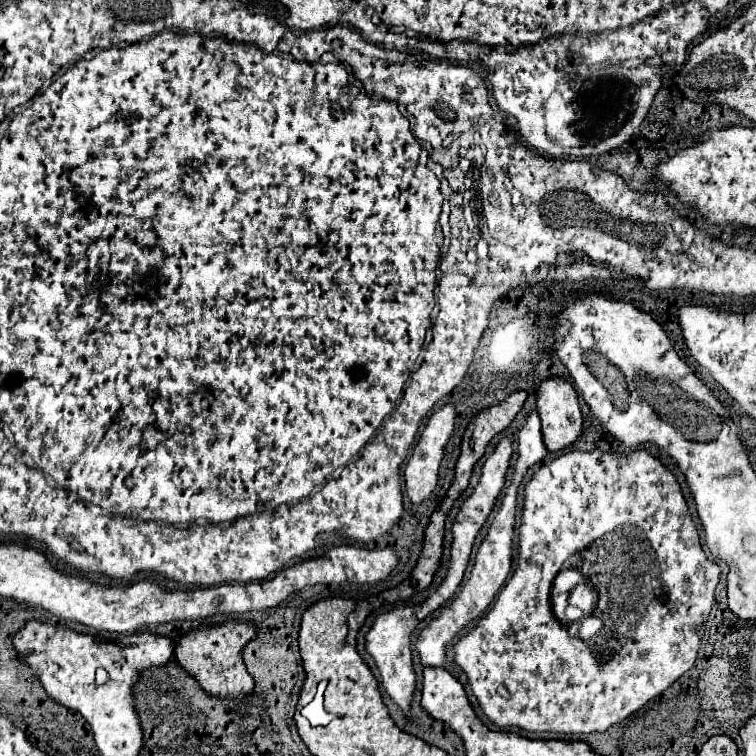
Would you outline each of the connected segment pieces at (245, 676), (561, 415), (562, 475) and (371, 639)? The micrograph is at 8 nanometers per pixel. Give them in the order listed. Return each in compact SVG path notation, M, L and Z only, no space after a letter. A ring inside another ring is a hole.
M225 622L213 628L199 628L183 636L175 648L175 658L181 668L191 674L205 694L217 700L237 700L245 702L253 694L253 678L245 670L241 660L243 646L255 638L257 628L249 622Z
M549 378L539 386L537 410L543 426L543 440L549 452L559 452L571 448L583 434L583 414L579 406L579 396L573 386L563 378Z
M567 450L559 458L539 466L533 472L533 478L529 480L529 484L525 486L525 500L523 500L523 512L521 512L521 530L519 530L519 564L517 564L517 570L507 580L507 584L499 592L493 608L479 620L475 630L465 634L455 644L455 662L469 676L471 690L477 696L485 716L491 718L499 726L501 724L519 726L519 728L529 730L529 732L565 732L565 734L605 732L609 726L625 720L629 714L633 714L635 710L645 706L651 698L655 698L661 692L665 692L675 680L679 680L695 664L697 652L699 652L699 644L701 644L701 636L697 634L697 630L707 622L707 616L709 616L711 606L713 606L713 596L715 596L715 588L717 588L719 576L721 576L721 568L705 556L705 552L703 552L703 548L699 544L697 528L695 528L695 524L691 520L691 514L687 510L687 502L685 502L685 498L681 494L681 488L679 488L675 476L657 458L653 458L645 450L637 450L637 452L625 454L625 456L605 454L601 450L595 450L595 452ZM591 544L593 544L593 548L591 548L593 562L587 566L587 578L591 580L593 588L597 588L597 594L599 594L599 586L605 586L605 578L611 578L611 580L607 580L605 592L599 594L599 602L597 602L597 616L601 618L603 626L593 638L589 638L589 642L585 642L581 638L573 638L561 626L561 622L553 616L549 594L551 594L553 578L561 570L563 562L571 554L581 552L581 550L589 548Z
M399 608L399 610L391 610L377 616L371 630L367 632L367 652L375 658L375 664L379 666L383 674L383 686L387 694L393 698L393 702L401 708L401 712L407 718L411 716L411 702L413 702L415 684L417 684L417 674L413 670L413 660L411 660L411 634L415 626L417 626L415 610Z

